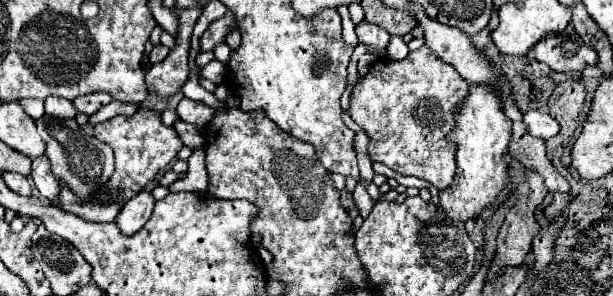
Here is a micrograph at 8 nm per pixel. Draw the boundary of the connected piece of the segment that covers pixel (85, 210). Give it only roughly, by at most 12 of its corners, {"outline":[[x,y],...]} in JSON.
{"outline":[[160,113],[112,117],[94,137],[114,149],[116,169],[90,197],[60,181],[58,207],[114,223],[182,149]]}

